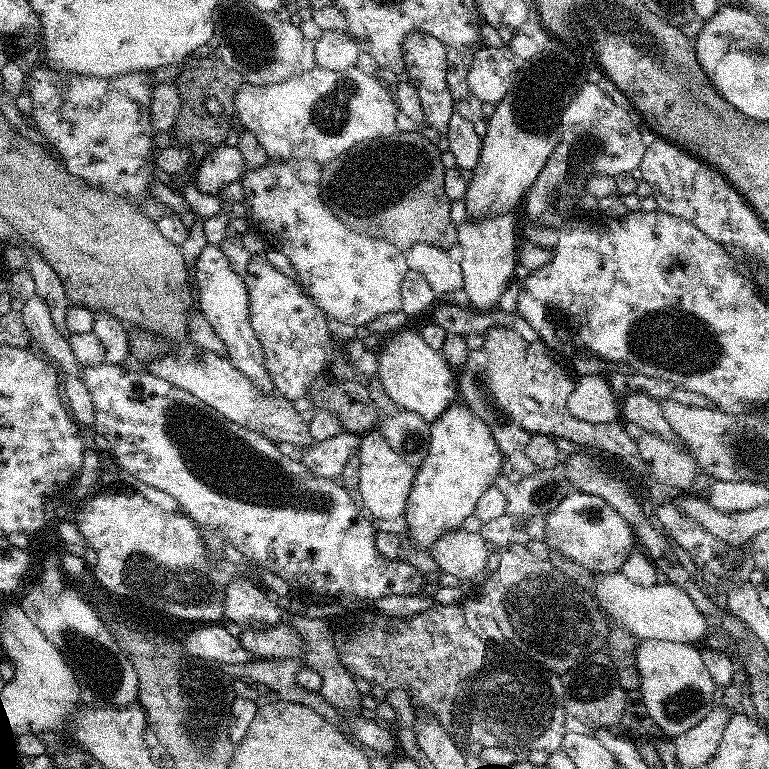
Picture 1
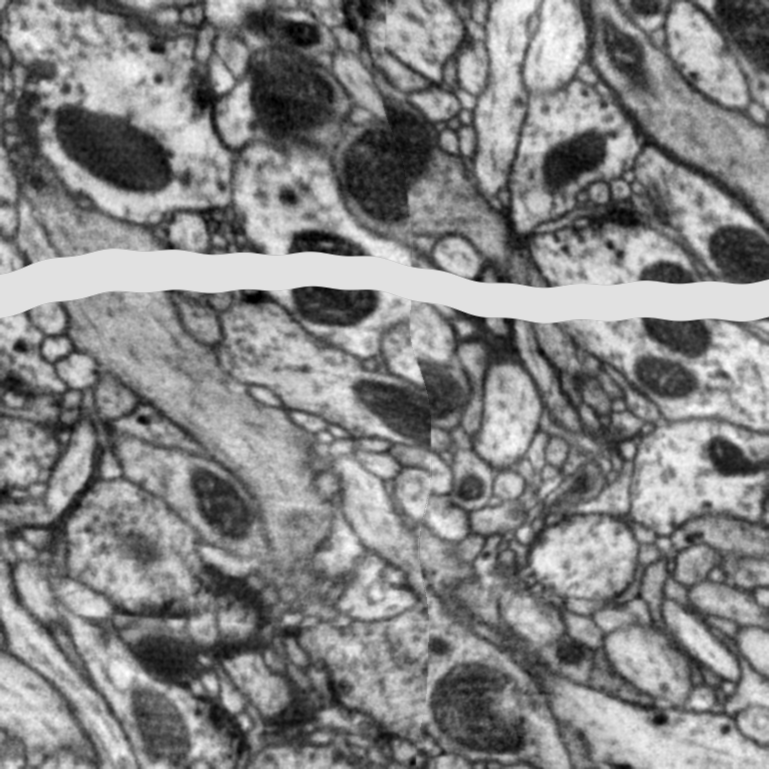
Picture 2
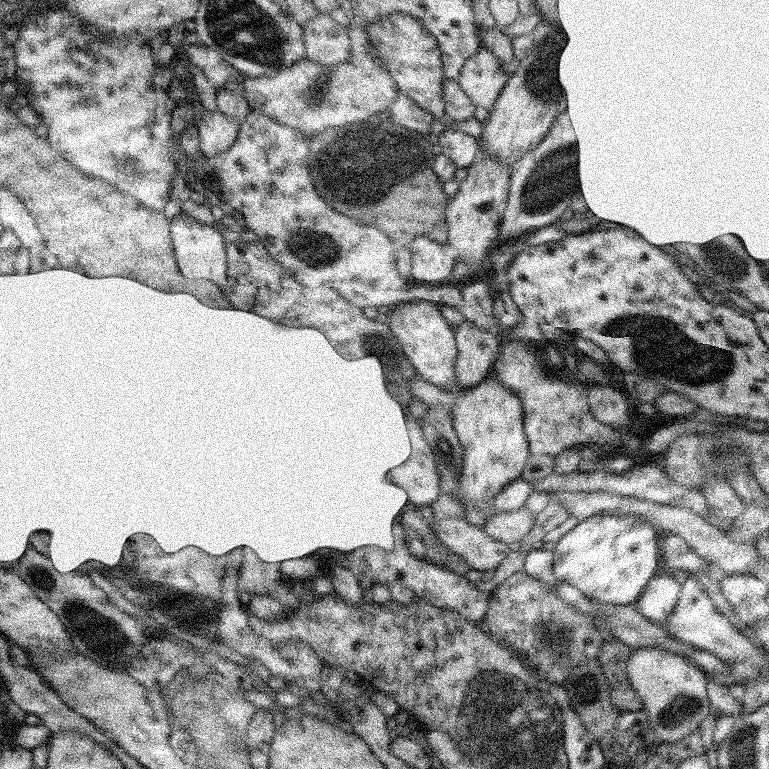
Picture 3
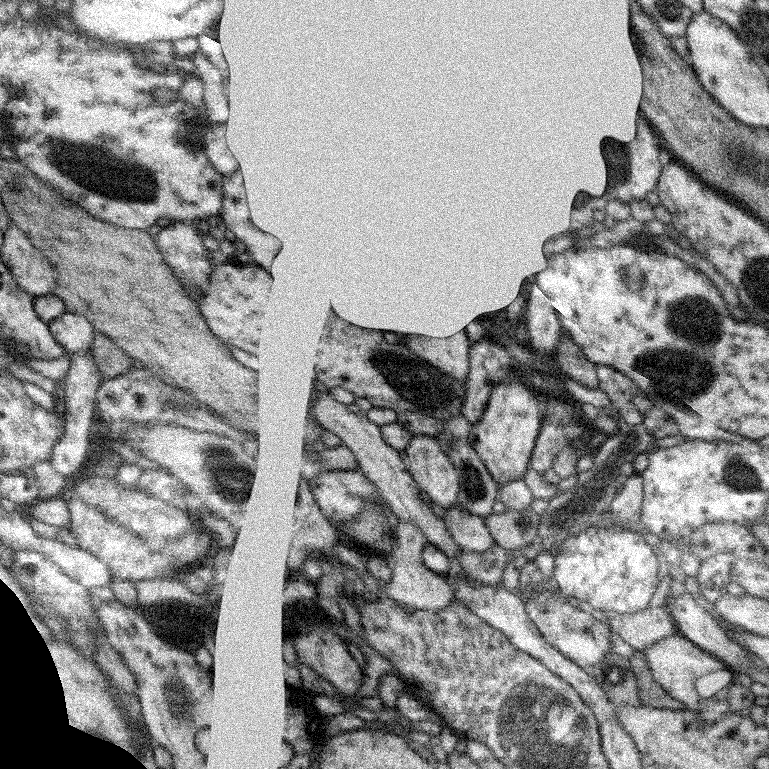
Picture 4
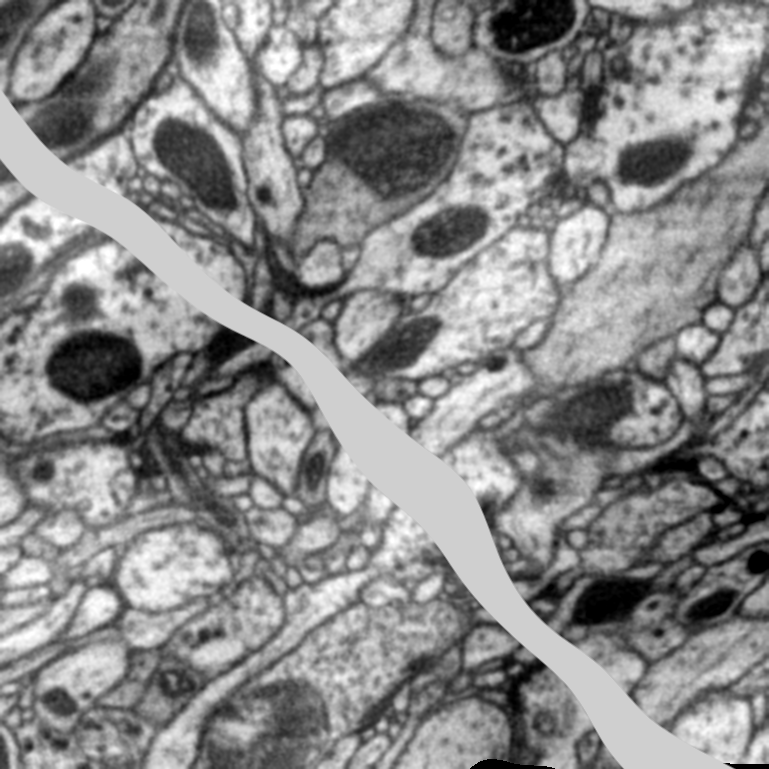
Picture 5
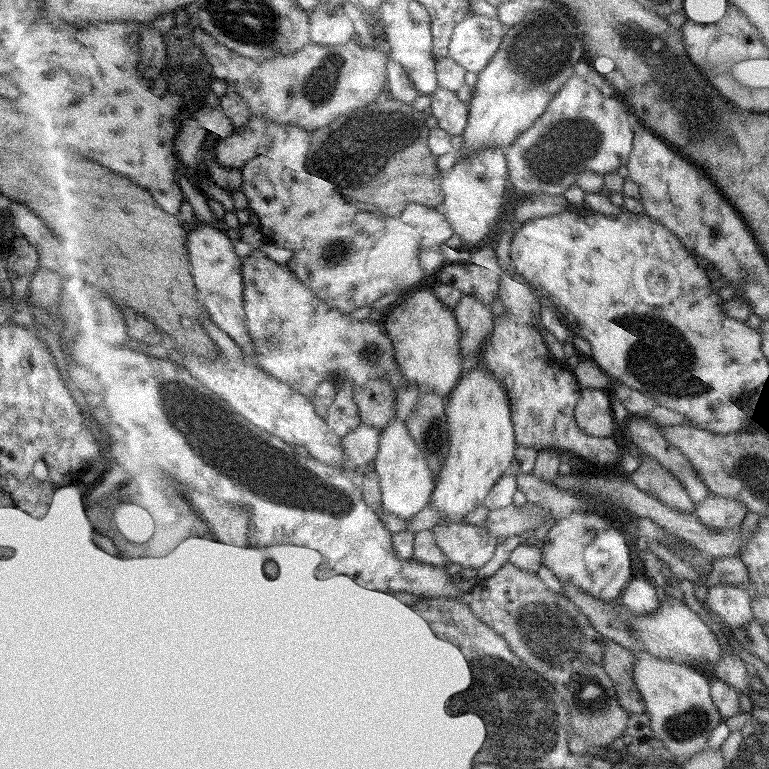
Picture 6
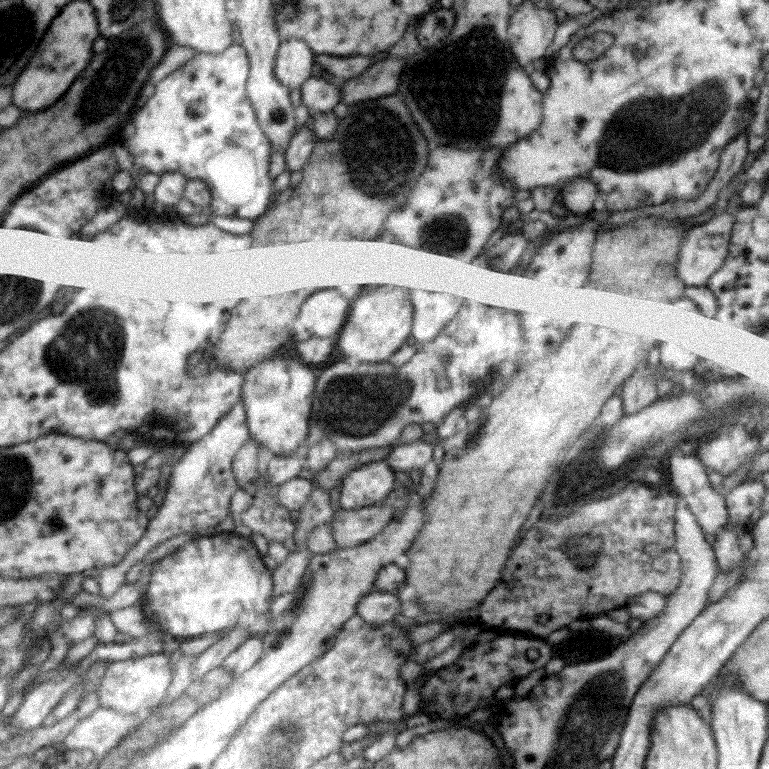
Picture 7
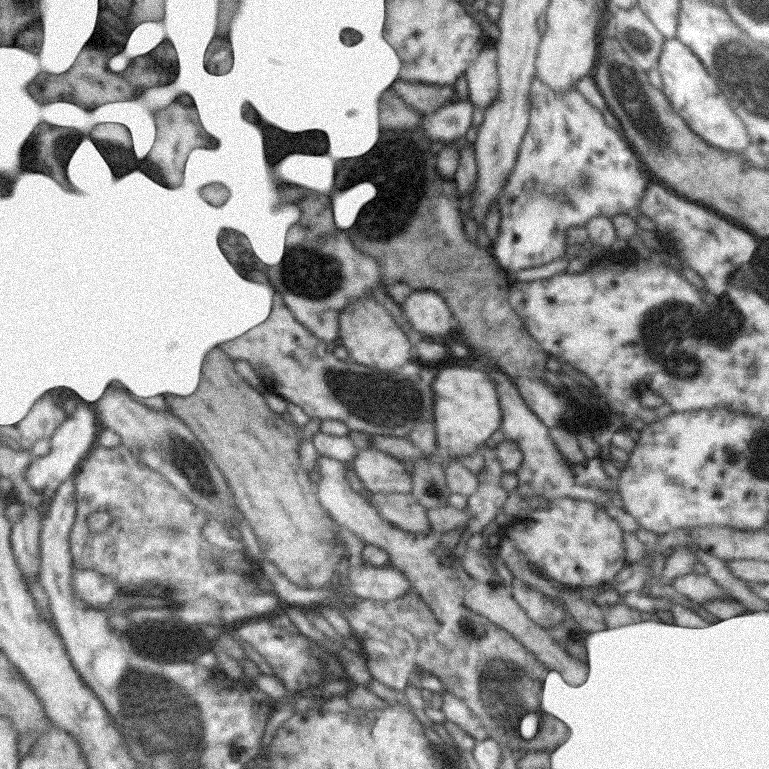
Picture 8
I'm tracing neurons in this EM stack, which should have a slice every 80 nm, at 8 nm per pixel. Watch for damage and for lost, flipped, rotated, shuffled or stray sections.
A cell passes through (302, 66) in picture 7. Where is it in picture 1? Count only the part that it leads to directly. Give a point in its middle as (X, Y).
(492, 70)

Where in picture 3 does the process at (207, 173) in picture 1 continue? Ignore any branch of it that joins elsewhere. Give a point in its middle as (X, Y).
(216, 133)

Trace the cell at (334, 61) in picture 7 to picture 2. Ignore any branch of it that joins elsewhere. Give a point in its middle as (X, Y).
(403, 79)

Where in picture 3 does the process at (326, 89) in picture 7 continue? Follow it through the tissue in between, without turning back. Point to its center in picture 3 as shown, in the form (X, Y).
(406, 114)

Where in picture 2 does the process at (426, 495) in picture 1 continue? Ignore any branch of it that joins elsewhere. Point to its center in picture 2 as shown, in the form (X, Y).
(513, 407)

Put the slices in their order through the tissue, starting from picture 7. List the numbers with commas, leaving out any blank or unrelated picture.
7, 8, 2, 4, 5, 3, 6, 1

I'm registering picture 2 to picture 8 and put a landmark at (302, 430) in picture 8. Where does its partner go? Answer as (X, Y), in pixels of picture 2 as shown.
(339, 444)

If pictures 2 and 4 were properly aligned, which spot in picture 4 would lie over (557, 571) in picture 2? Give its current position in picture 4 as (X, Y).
(580, 585)

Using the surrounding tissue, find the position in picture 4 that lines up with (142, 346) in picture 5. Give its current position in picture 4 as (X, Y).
(629, 350)

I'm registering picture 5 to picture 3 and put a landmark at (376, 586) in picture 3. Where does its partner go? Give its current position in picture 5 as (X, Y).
(397, 594)

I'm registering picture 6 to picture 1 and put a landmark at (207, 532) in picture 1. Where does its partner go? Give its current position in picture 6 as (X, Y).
(222, 528)

